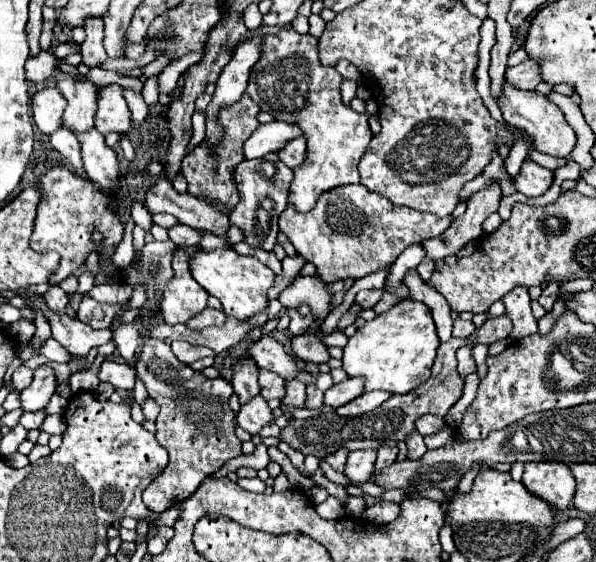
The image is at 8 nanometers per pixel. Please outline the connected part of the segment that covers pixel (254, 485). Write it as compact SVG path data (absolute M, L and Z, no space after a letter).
M253 477L253 479L239 479L237 481L243 489L247 489L247 491L253 491L253 493L263 493L265 491L265 481L261 481L259 477Z

